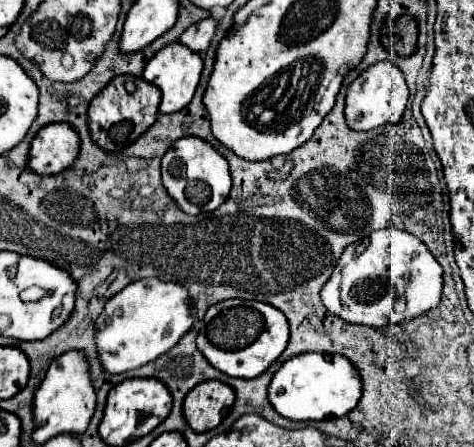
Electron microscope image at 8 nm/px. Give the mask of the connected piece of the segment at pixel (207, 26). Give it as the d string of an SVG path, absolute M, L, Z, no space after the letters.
M206 17L206 19L194 23L192 27L188 27L178 41L182 41L192 51L204 53L208 49L208 45L210 45L214 33L216 33L216 27L218 27L218 21L214 17Z

